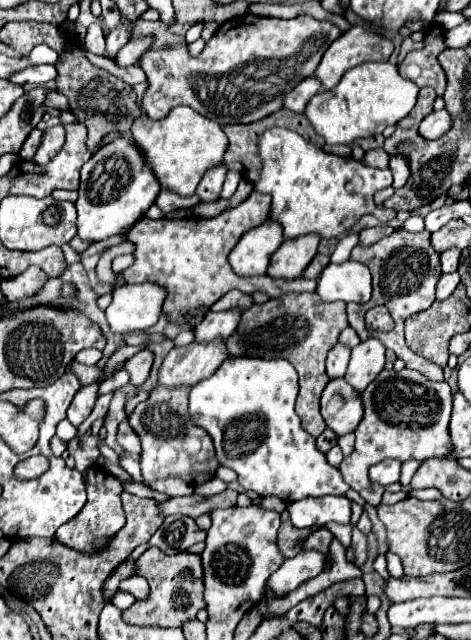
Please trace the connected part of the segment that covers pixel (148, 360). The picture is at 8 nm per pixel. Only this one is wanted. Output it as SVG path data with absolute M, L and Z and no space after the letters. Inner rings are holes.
M142 350L138 352L136 356L132 356L128 362L126 362L126 370L130 372L130 384L134 386L142 386L150 374L150 368L152 368L152 362L154 362L154 354L150 350Z

